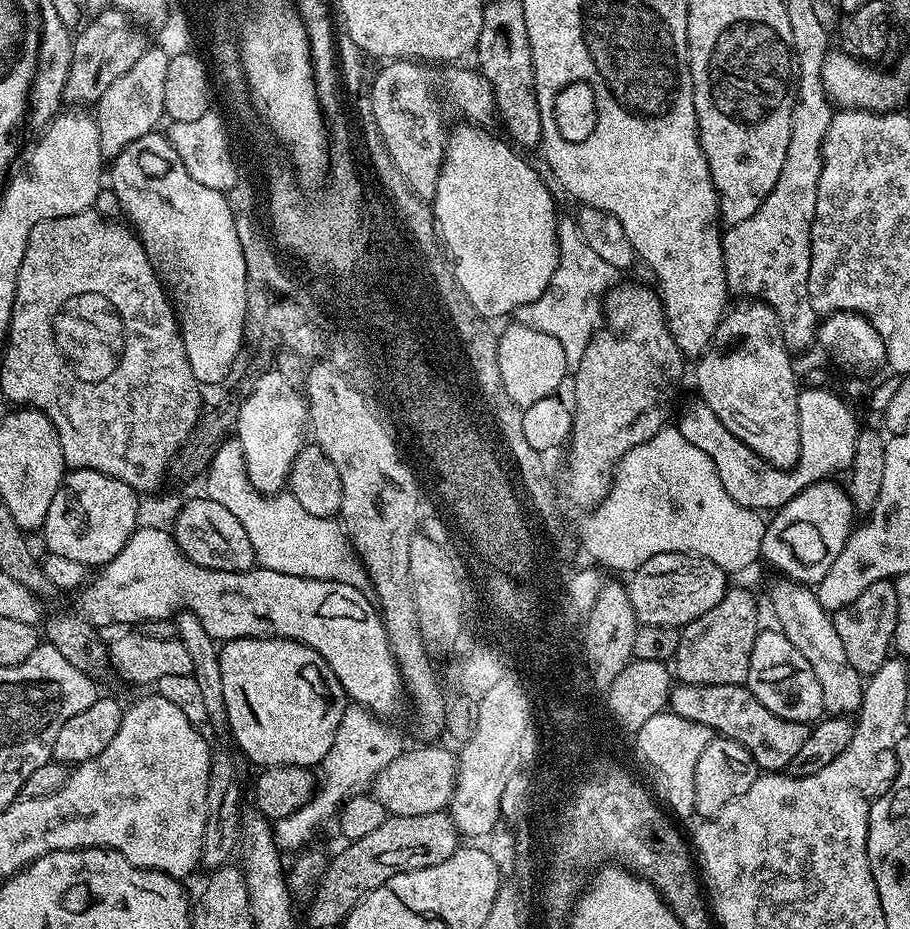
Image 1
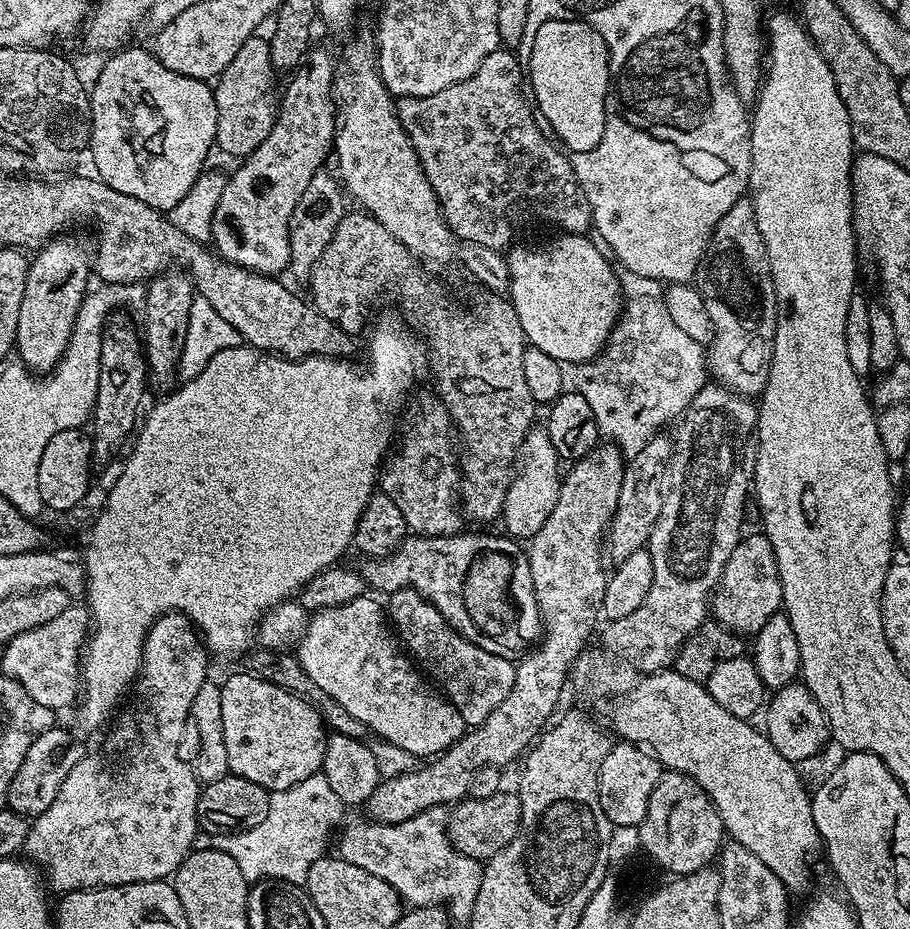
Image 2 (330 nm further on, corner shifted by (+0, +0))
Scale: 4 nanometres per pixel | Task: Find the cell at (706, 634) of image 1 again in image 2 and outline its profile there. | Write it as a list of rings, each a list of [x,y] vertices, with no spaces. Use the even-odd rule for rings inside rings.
[[[762,534],[745,535],[734,546],[734,554],[722,570],[722,578],[712,593],[710,612],[723,628],[737,634],[755,634],[770,622],[775,612],[781,611],[782,582],[778,574],[778,562],[774,558],[774,546]]]

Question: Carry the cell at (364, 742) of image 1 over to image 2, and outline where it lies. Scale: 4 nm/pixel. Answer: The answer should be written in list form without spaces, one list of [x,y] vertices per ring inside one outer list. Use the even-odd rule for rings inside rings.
[[[322,772],[304,778],[294,786],[286,790],[278,790],[270,795],[270,810],[266,813],[266,819],[258,822],[254,830],[245,832],[232,832],[221,836],[211,837],[210,847],[214,850],[222,850],[238,862],[238,870],[242,870],[242,878],[249,882],[258,880],[285,880],[291,884],[303,885],[309,876],[310,866],[327,851],[328,836],[337,826],[344,811],[344,805],[334,791],[330,790],[330,784]]]

